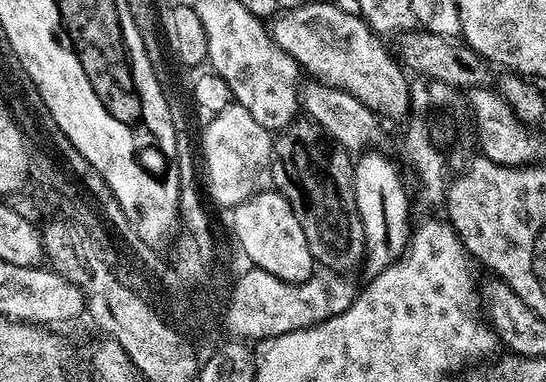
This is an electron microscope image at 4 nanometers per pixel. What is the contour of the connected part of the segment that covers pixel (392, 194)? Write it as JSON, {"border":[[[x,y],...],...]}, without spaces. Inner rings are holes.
{"border":[[[365,151],[356,158],[353,166],[355,207],[359,207],[359,219],[365,236],[365,259],[363,269],[369,275],[381,273],[404,255],[409,245],[409,197],[401,182],[401,173],[389,157],[377,151]]]}

